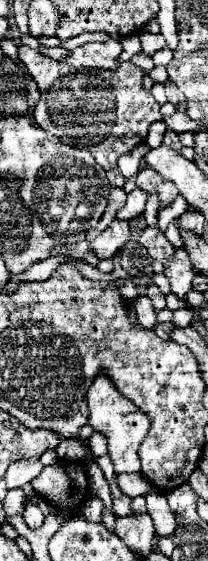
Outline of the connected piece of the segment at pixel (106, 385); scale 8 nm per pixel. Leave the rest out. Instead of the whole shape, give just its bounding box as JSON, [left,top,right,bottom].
[86,375,150,473]

